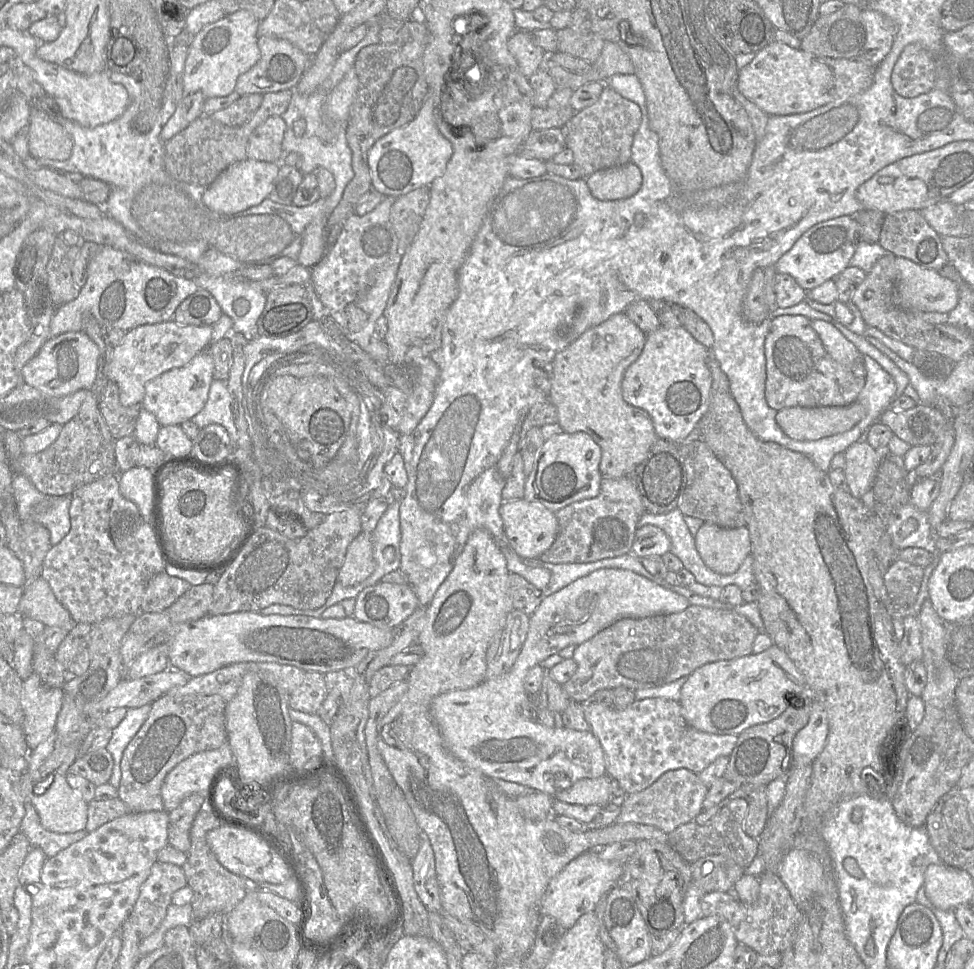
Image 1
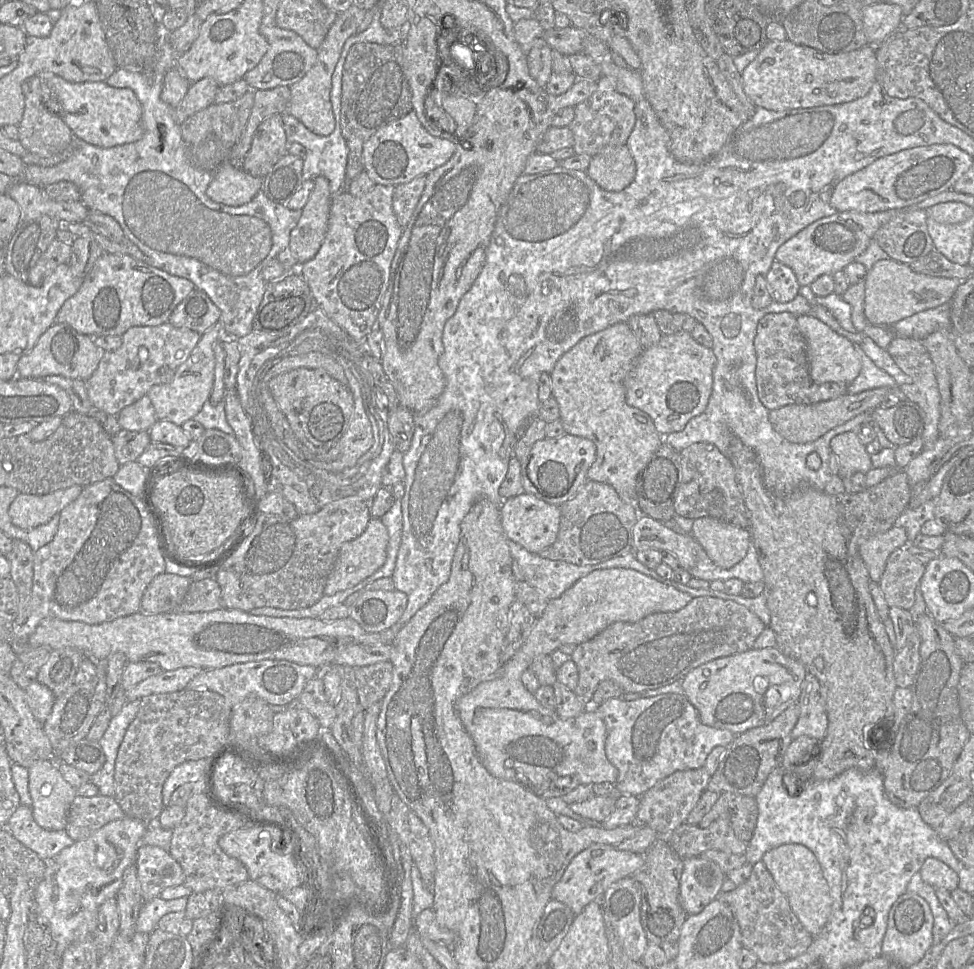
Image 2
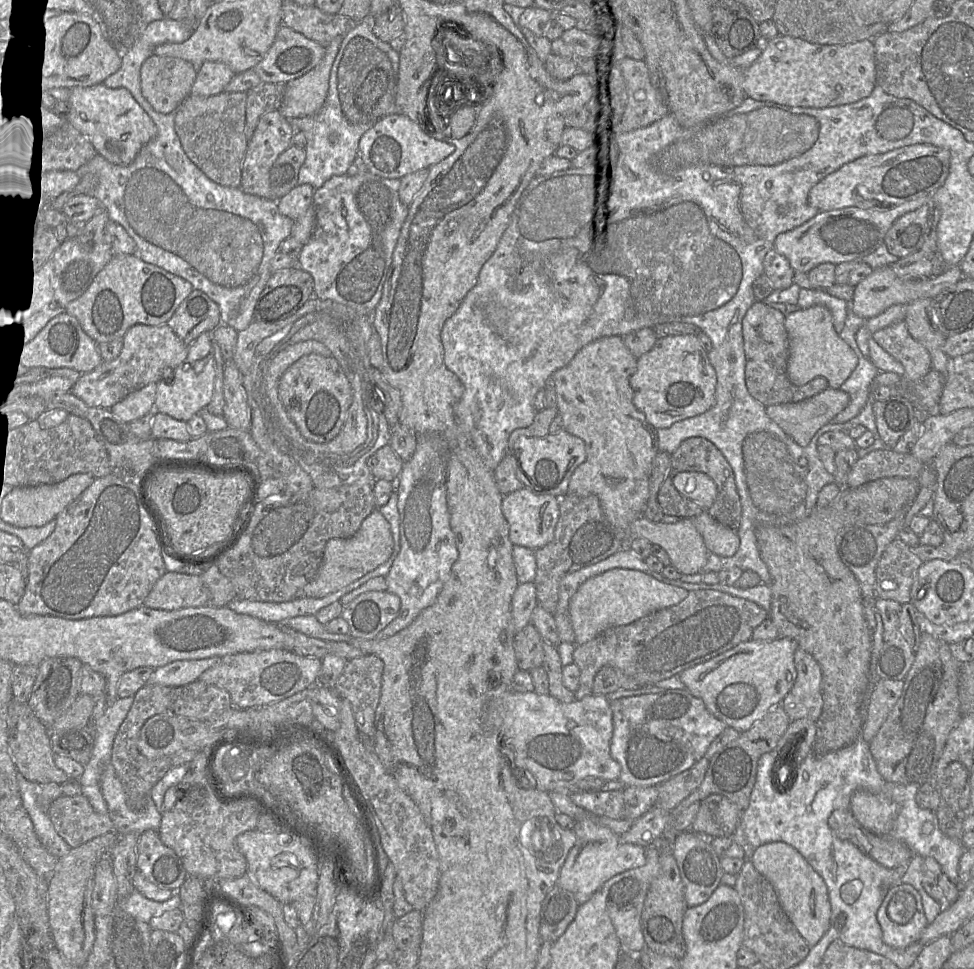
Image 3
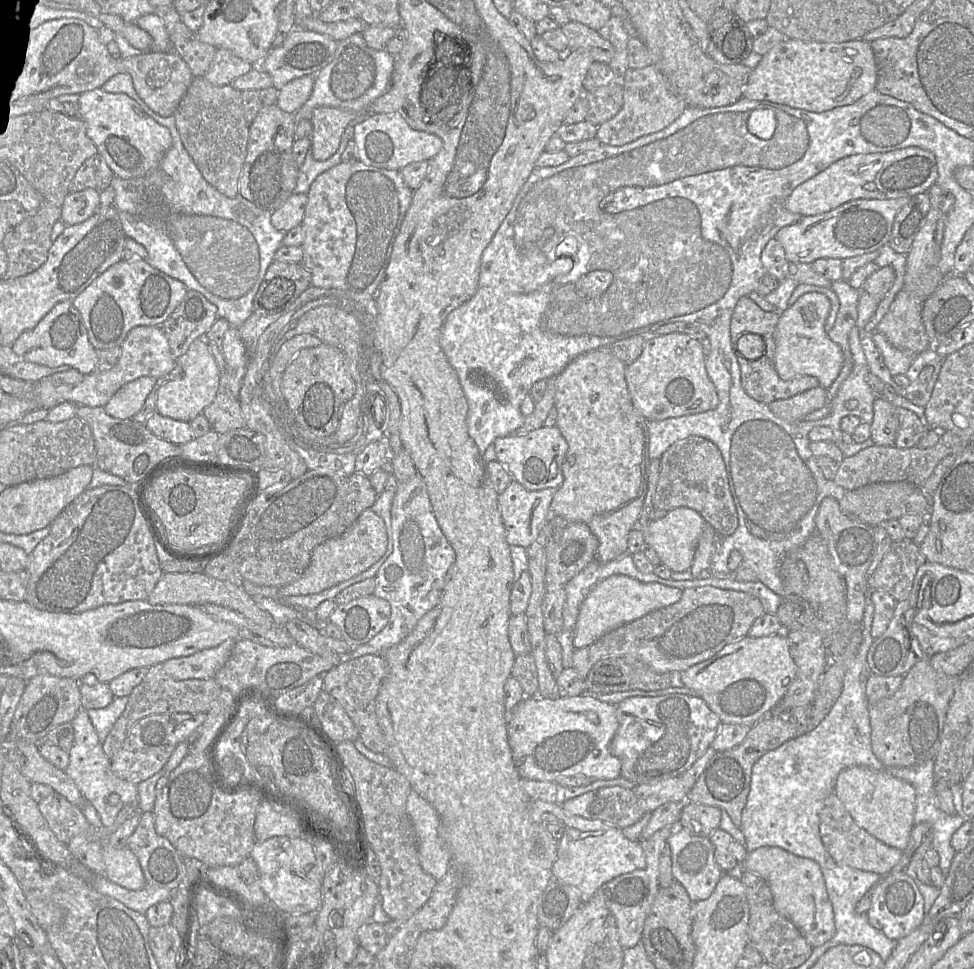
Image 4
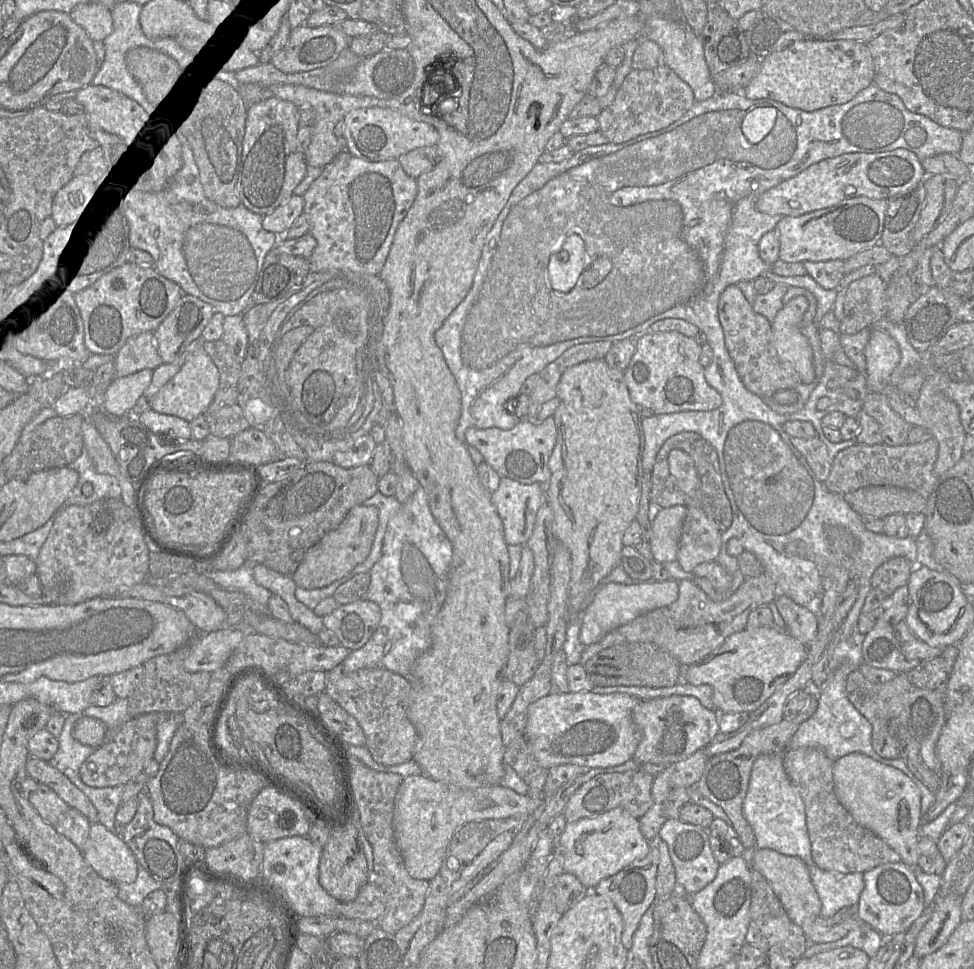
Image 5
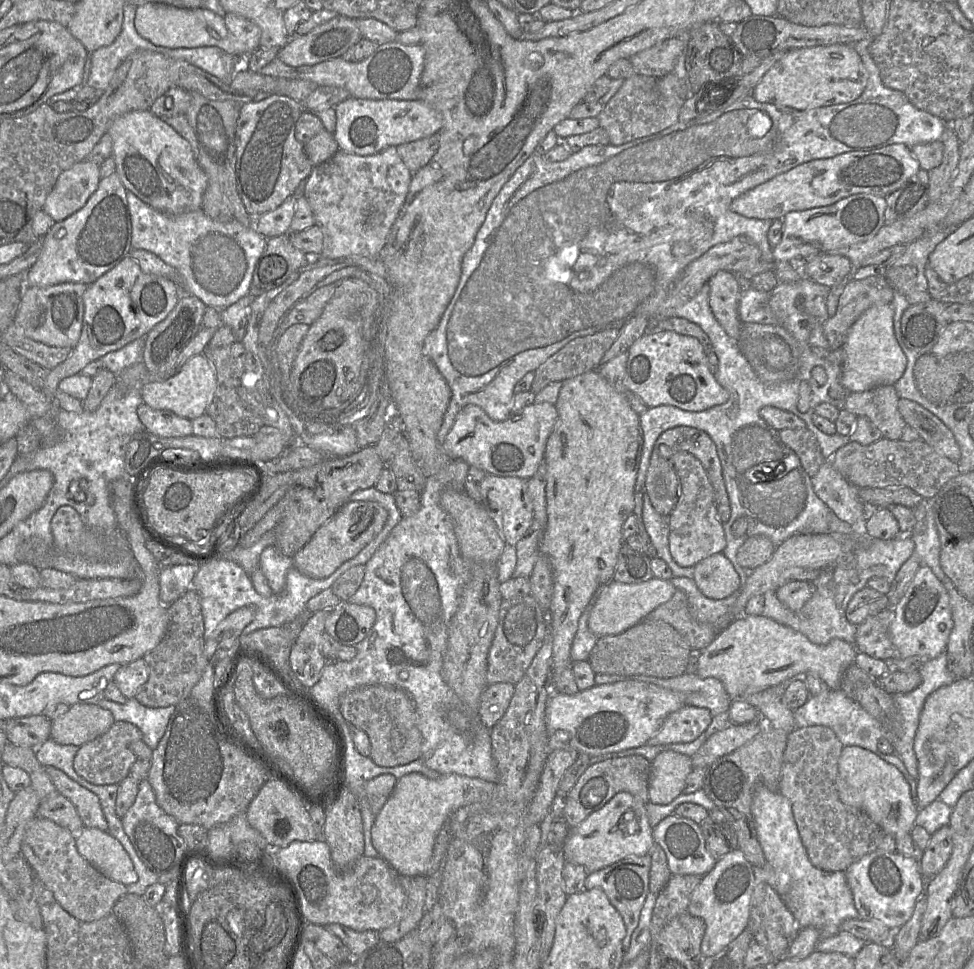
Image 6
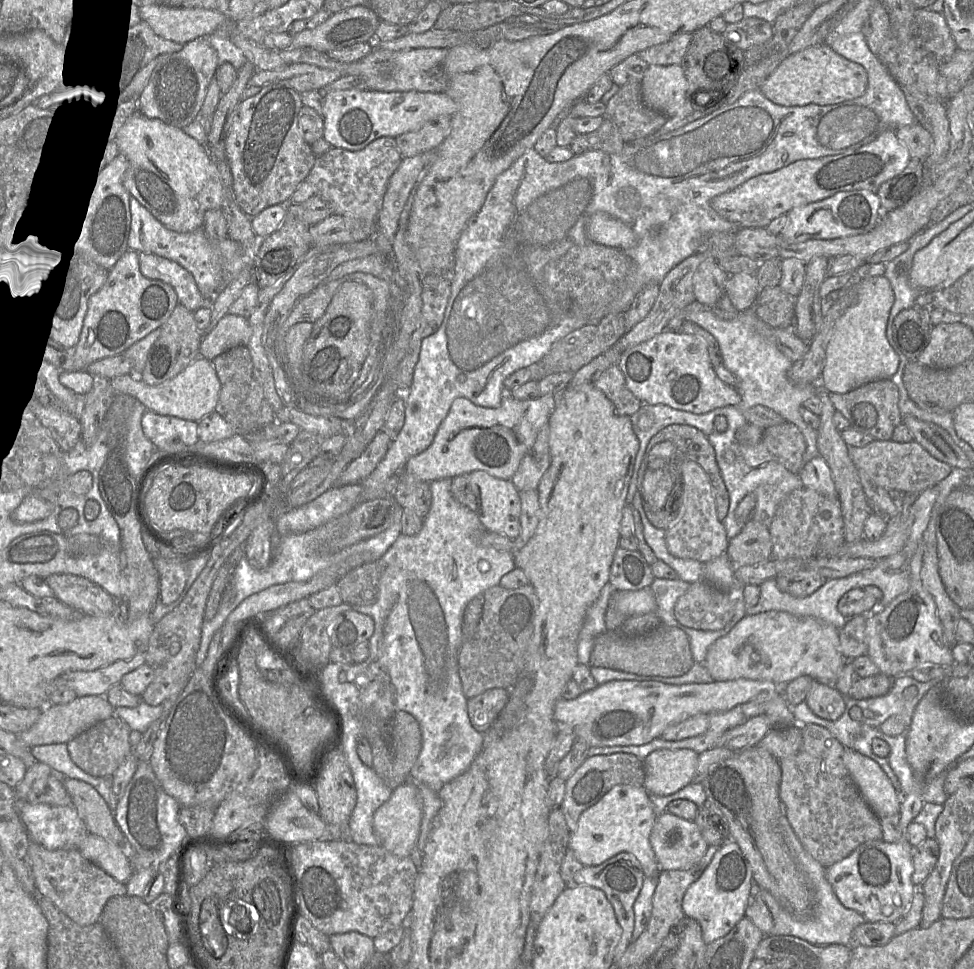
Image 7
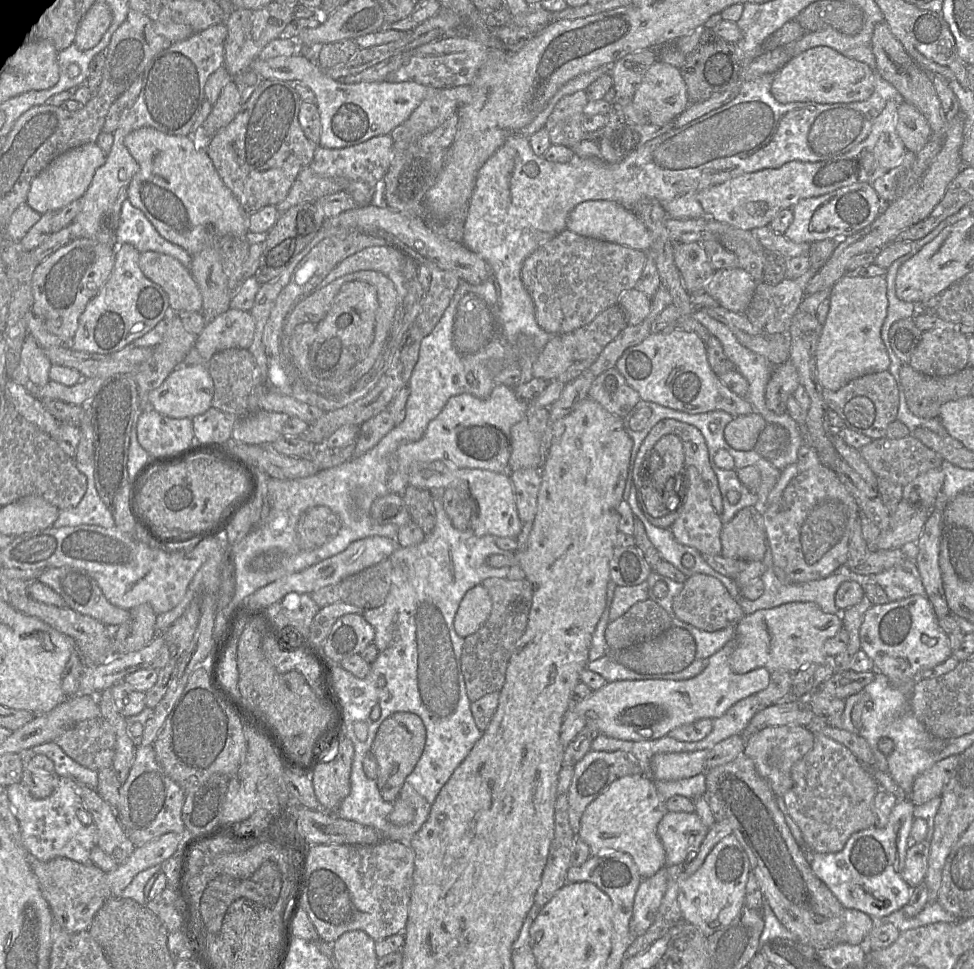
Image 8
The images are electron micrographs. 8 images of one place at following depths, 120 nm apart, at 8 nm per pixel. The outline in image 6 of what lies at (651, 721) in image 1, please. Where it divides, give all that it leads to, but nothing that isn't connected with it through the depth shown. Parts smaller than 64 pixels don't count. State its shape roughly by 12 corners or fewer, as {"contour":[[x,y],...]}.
{"contour":[[706,708],[670,713],[647,745],[689,743],[710,725]]}

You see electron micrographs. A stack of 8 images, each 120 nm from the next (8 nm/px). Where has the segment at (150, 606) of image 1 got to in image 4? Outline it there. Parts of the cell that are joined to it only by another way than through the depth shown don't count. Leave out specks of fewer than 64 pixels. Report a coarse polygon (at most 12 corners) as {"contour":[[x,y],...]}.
{"contour":[[164,573],[152,605],[215,604],[277,625],[242,586],[204,573]]}

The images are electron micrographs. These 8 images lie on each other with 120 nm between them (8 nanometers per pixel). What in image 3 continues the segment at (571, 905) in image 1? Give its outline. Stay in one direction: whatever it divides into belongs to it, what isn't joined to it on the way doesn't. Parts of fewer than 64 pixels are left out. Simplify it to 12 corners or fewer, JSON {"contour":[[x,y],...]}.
{"contour":[[594,818],[575,821],[576,842],[558,885],[579,905],[613,876],[646,864]]}

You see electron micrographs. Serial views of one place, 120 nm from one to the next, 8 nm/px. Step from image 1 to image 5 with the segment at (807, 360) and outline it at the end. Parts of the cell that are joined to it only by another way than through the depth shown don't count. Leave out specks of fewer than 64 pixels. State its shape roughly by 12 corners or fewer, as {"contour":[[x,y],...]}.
{"contour":[[737,284],[721,293],[726,348],[747,390],[766,399],[803,383],[771,358],[772,322]]}

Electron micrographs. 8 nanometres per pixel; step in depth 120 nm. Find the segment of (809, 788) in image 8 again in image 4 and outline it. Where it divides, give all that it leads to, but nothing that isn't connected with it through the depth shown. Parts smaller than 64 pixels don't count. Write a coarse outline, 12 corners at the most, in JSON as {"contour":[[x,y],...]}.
{"contour":[[835,792],[819,818],[838,864],[884,876],[903,851],[860,828]]}

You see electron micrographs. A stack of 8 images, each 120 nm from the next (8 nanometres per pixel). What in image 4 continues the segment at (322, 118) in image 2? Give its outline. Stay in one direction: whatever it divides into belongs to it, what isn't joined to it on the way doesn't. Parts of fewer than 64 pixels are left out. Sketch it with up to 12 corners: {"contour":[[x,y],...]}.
{"contour":[[315,74],[288,82],[276,105],[295,114],[312,94]]}

